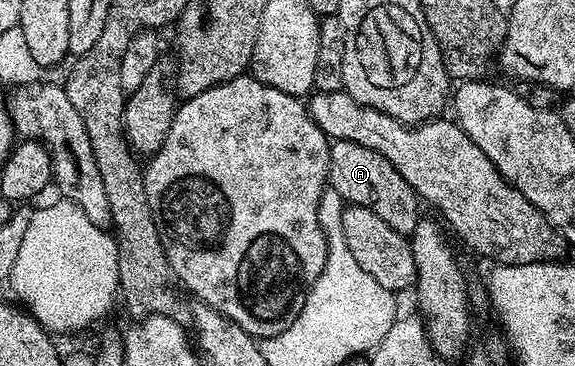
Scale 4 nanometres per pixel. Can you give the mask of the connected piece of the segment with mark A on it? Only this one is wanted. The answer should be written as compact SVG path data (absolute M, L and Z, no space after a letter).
M335 139L329 145L328 186L340 195L346 204L363 209L371 209L378 217L383 217L391 229L406 237L412 235L419 218L417 192L399 177L395 165L387 161L375 149L367 149L355 141Z

